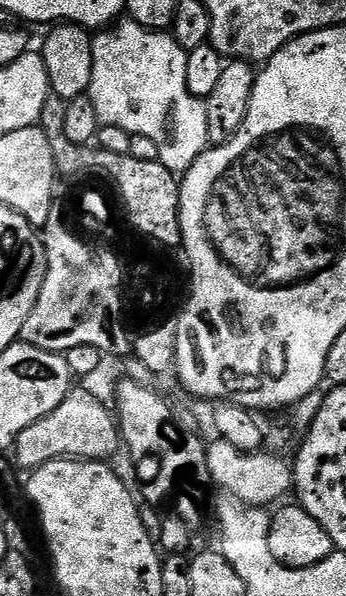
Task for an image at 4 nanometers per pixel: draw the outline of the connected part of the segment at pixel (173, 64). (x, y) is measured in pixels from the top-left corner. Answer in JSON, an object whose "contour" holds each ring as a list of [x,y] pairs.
{"contour":[[[124,20],[112,27],[99,31],[93,37],[92,52],[92,82],[90,83],[90,91],[88,93],[90,101],[96,109],[97,120],[100,126],[117,126],[130,135],[138,135],[152,140],[157,146],[158,157],[161,164],[166,169],[175,174],[184,174],[191,167],[194,160],[202,155],[209,147],[208,140],[208,114],[205,101],[201,97],[195,97],[188,90],[187,84],[187,49],[182,48],[175,42],[173,35],[162,30],[148,29],[140,26],[131,20]]]}

